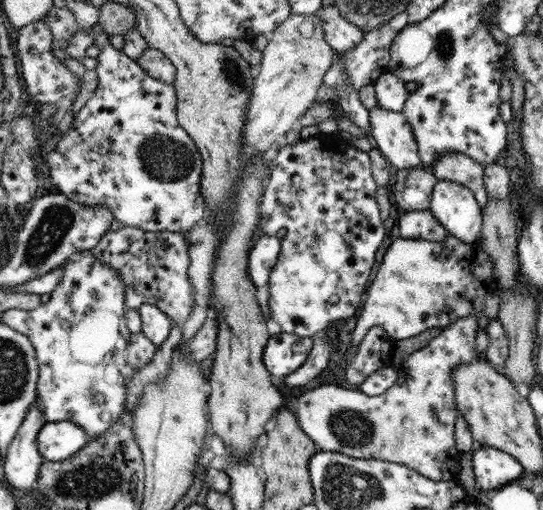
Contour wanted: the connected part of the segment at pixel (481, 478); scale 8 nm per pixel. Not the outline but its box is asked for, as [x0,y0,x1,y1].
[472,446,525,491]

